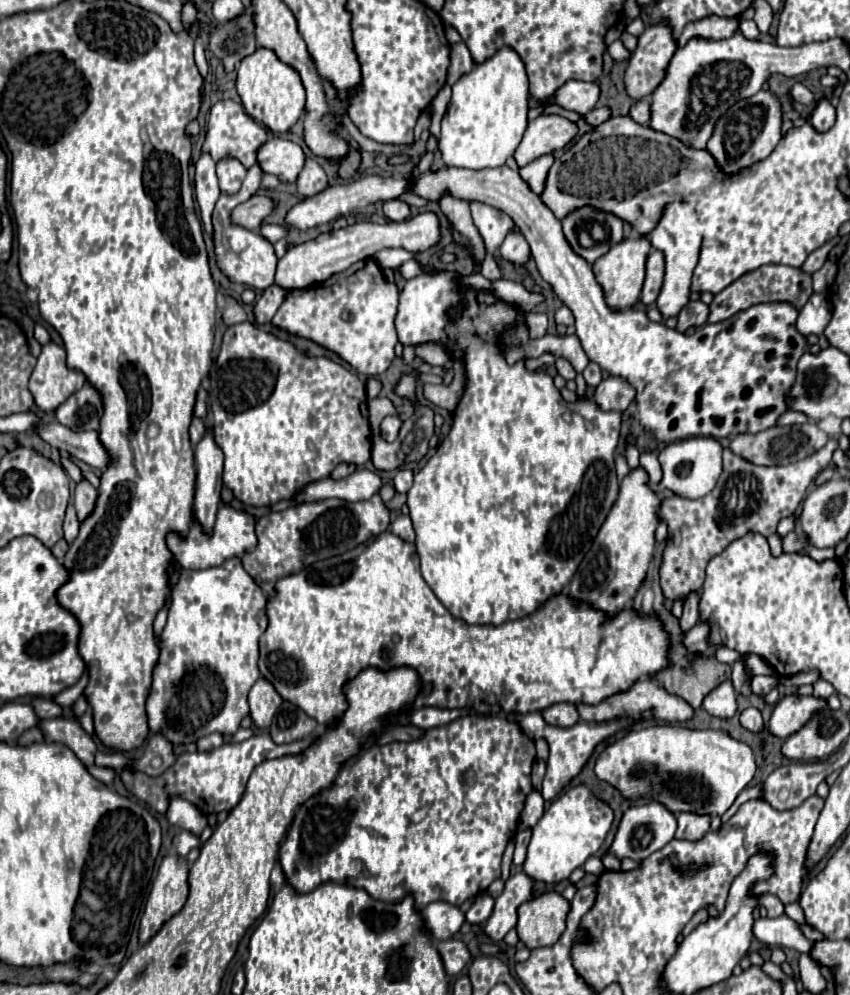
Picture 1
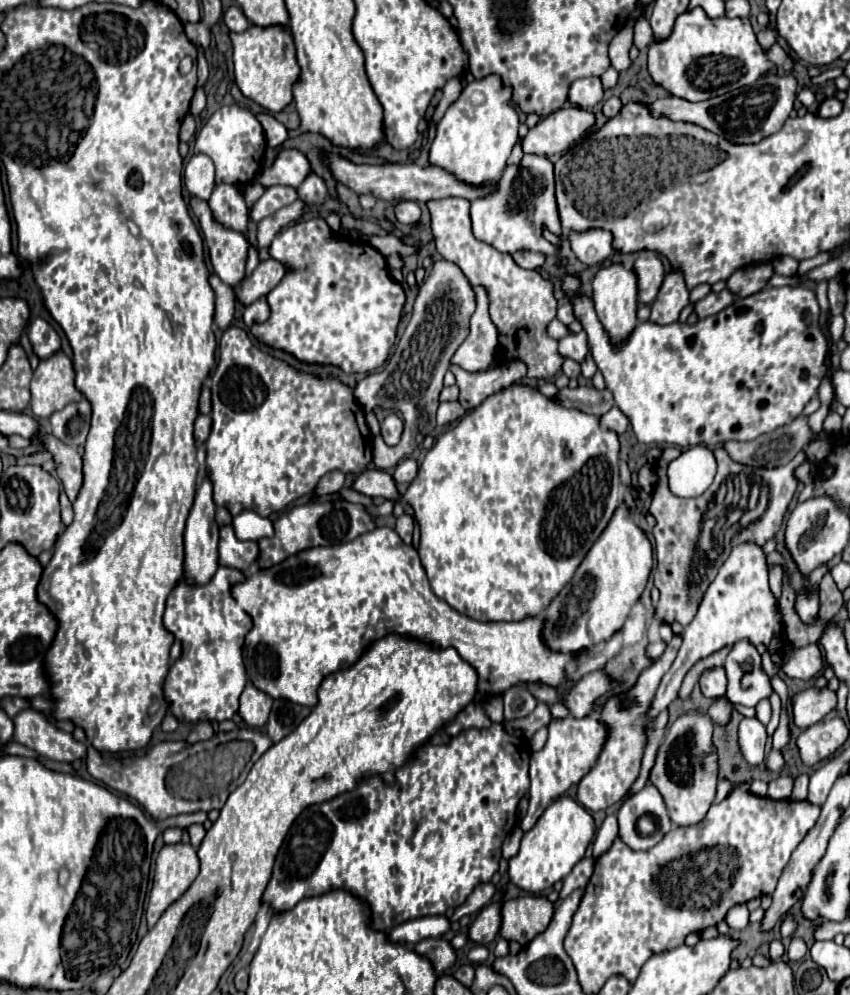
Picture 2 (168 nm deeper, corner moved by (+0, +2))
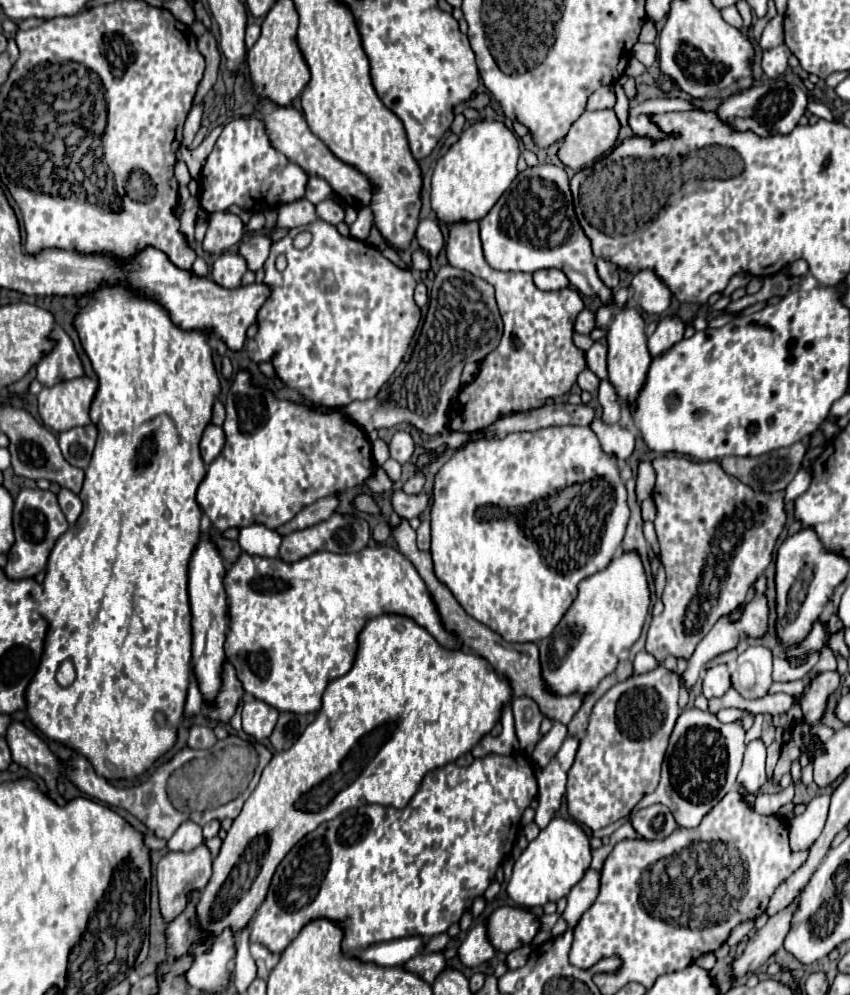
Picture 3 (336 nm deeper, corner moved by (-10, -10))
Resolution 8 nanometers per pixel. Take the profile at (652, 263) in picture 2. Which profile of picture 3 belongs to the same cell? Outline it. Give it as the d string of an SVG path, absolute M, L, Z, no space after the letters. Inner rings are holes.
M642 270L632 280L634 300L648 314L662 314L672 300L670 288L658 280L654 270Z

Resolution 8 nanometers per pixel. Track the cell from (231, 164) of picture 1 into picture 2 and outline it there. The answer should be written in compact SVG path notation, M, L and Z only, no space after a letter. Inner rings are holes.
M220 184L214 188L208 206L212 210L212 216L218 224L236 230L236 232L246 232L248 230L248 212L244 204L244 196L238 192L236 186L232 184Z

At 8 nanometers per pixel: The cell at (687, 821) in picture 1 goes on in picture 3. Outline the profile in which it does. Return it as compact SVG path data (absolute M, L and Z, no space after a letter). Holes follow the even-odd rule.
M698 708L682 710L670 736L660 784L636 804L632 814L660 802L670 808L682 828L696 828L702 822L702 816L706 816L706 812L734 788L744 756L744 734L742 726L724 724L712 712L702 712Z

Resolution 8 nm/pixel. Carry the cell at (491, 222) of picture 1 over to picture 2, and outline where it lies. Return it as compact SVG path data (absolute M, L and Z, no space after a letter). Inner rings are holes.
M524 154L522 162L518 166L506 166L506 168L518 168L516 172L502 172L502 176L498 178L494 190L486 196L480 196L476 200L472 200L472 208L470 208L470 216L472 216L472 230L474 236L496 248L498 252L504 254L514 254L518 250L528 250L528 252L540 252L546 256L560 256L562 248L550 244L544 236L542 230L550 230L556 236L562 236L562 226L560 226L560 216L558 216L558 206L556 206L556 196L554 196L554 166L546 156L536 156L536 154Z

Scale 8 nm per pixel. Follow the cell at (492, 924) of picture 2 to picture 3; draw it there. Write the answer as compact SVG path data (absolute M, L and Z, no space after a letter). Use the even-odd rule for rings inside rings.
M476 924L458 950L462 964L470 966L470 968L492 960L494 954L496 954L496 950L488 940L488 926L486 924Z

